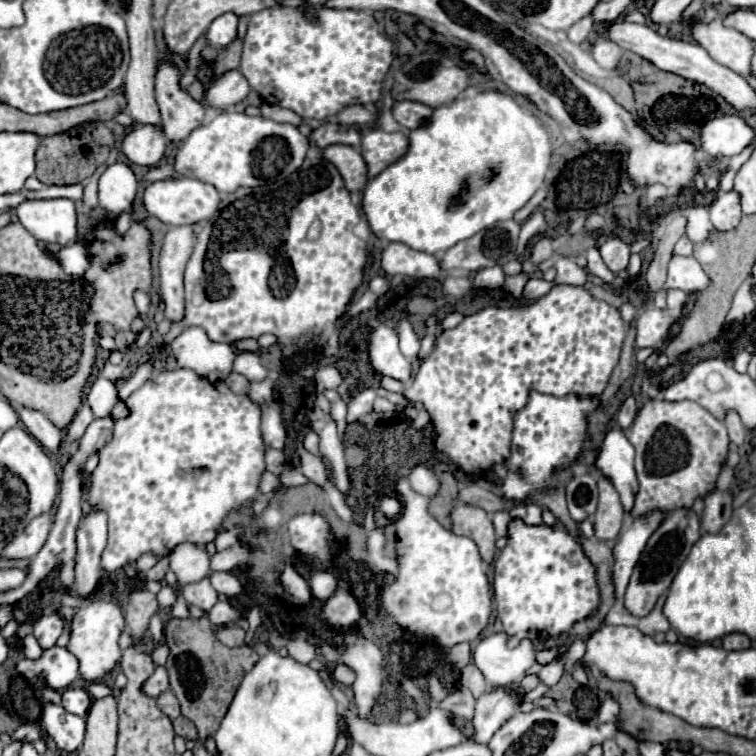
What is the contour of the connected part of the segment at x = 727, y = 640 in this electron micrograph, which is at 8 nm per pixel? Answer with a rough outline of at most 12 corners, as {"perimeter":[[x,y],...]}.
{"perimeter":[[727,634],[721,638],[725,650],[743,650],[751,646],[745,634]]}

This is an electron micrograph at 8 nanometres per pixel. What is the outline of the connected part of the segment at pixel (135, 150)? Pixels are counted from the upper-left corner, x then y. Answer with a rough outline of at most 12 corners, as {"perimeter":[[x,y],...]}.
{"perimeter":[[137,126],[123,140],[133,164],[157,166],[167,140],[153,126]]}

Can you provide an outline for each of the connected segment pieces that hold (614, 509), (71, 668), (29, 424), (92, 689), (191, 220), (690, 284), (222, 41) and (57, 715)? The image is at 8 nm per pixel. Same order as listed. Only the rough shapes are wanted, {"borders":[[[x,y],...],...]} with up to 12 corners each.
{"borders":[[[599,478],[595,536],[613,540],[621,532],[623,506],[613,482]],[[65,646],[23,660],[19,670],[65,690],[77,680],[77,658]],[[19,406],[19,416],[33,438],[59,454],[63,432],[47,414]],[[93,682],[87,692],[93,700],[101,700],[111,694],[111,688]],[[195,178],[153,182],[147,212],[171,226],[215,214],[219,192]],[[673,254],[665,288],[687,294],[707,286],[707,274],[693,256]],[[237,14],[217,16],[207,30],[213,46],[237,38]],[[45,704],[43,726],[55,744],[75,752],[85,718]]]}

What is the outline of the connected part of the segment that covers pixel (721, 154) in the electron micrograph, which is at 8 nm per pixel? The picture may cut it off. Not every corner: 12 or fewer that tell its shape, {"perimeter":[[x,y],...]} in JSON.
{"perimeter":[[741,116],[699,128],[701,150],[729,158],[755,138]]}

